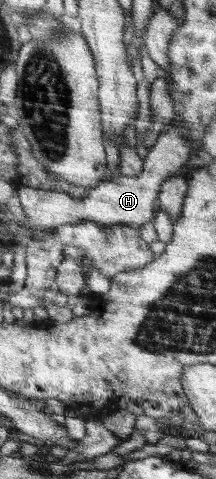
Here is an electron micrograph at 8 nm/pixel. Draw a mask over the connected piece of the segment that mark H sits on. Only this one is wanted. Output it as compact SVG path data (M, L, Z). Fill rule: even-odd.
M176 119L172 126L157 137L156 143L146 155L145 171L137 176L117 176L110 181L101 181L94 190L89 191L89 195L82 199L72 198L57 189L43 190L20 185L19 201L23 207L25 219L16 219L16 223L26 229L24 235L31 237L44 230L51 231L61 225L74 225L82 221L108 226L120 224L135 229L144 223L150 223L156 215L155 203L161 194L162 185L189 161L192 145L186 139L180 124L179 119Z

